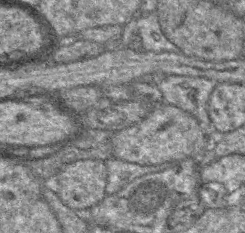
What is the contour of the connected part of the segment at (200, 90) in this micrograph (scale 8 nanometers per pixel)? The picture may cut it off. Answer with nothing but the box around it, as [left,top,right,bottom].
[158,75,217,134]

